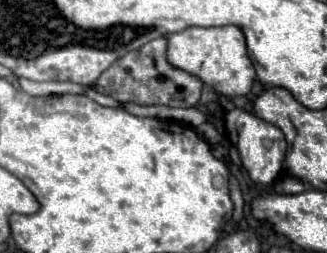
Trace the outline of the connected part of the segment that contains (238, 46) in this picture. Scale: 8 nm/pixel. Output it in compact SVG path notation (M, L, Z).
M226 25L226 27L188 27L180 33L172 33L168 37L168 61L184 69L202 83L214 87L220 95L226 97L236 97L236 95L246 95L252 89L252 83L256 79L254 65L248 57L246 49L246 37L238 25Z

